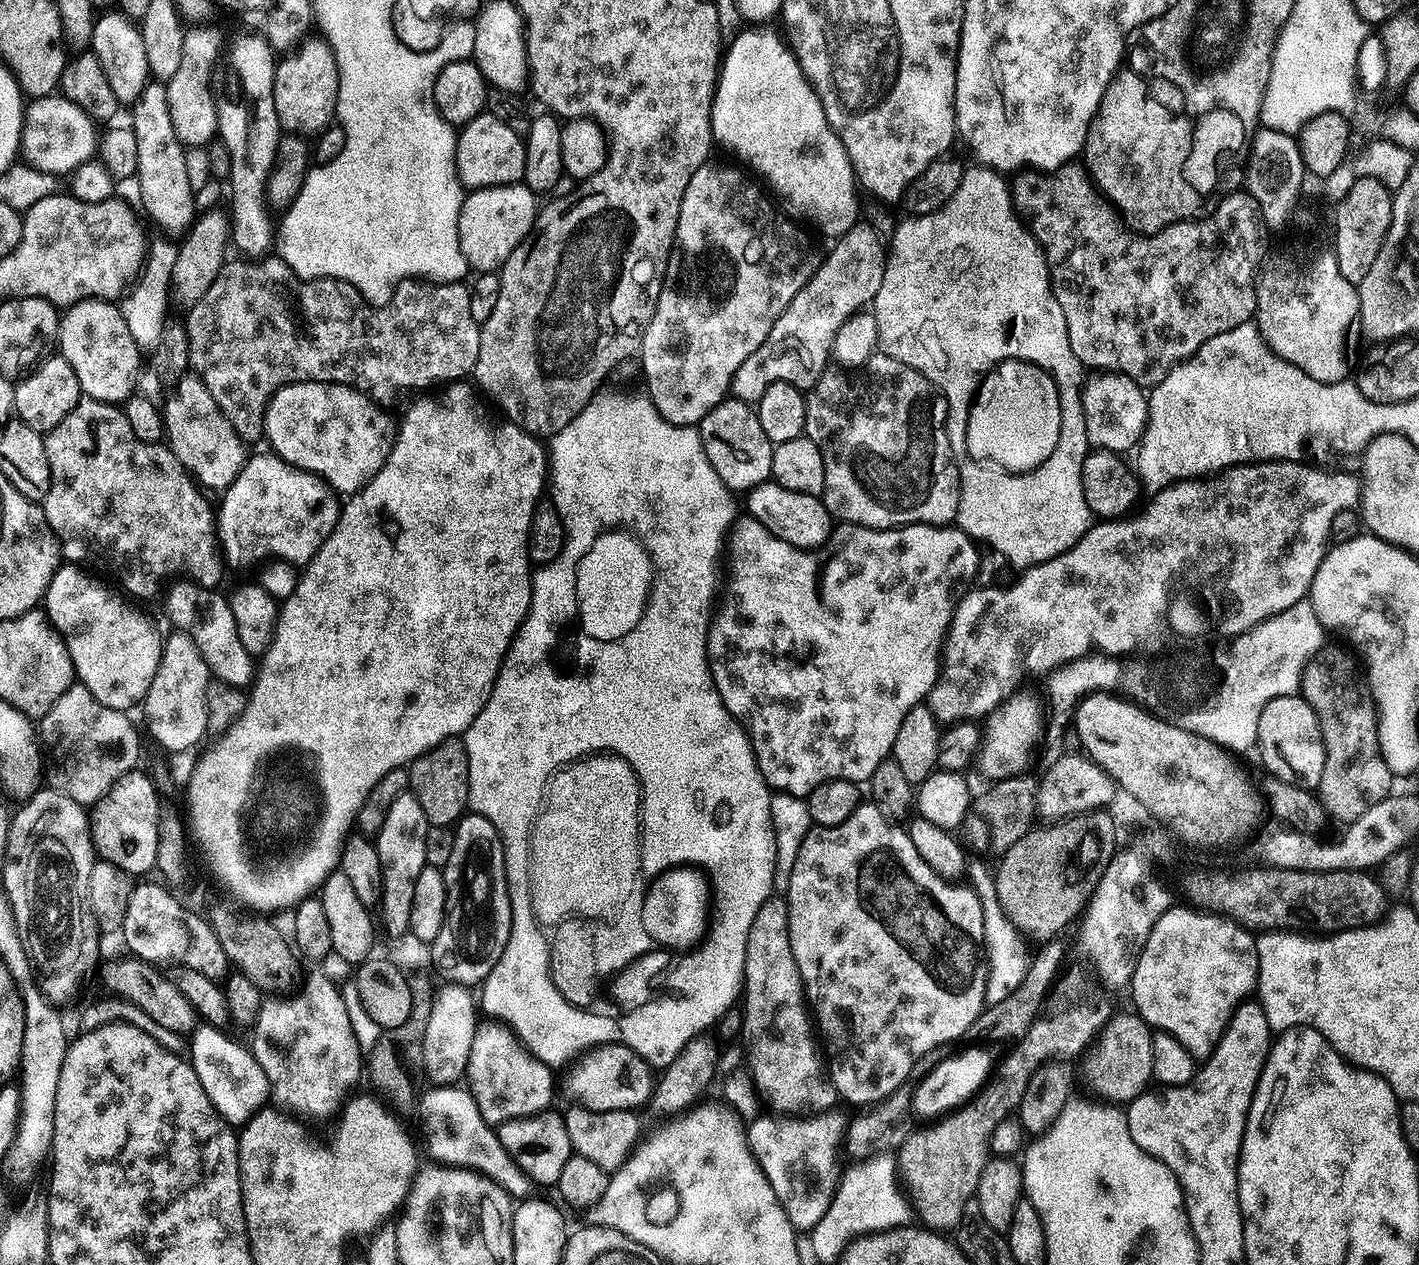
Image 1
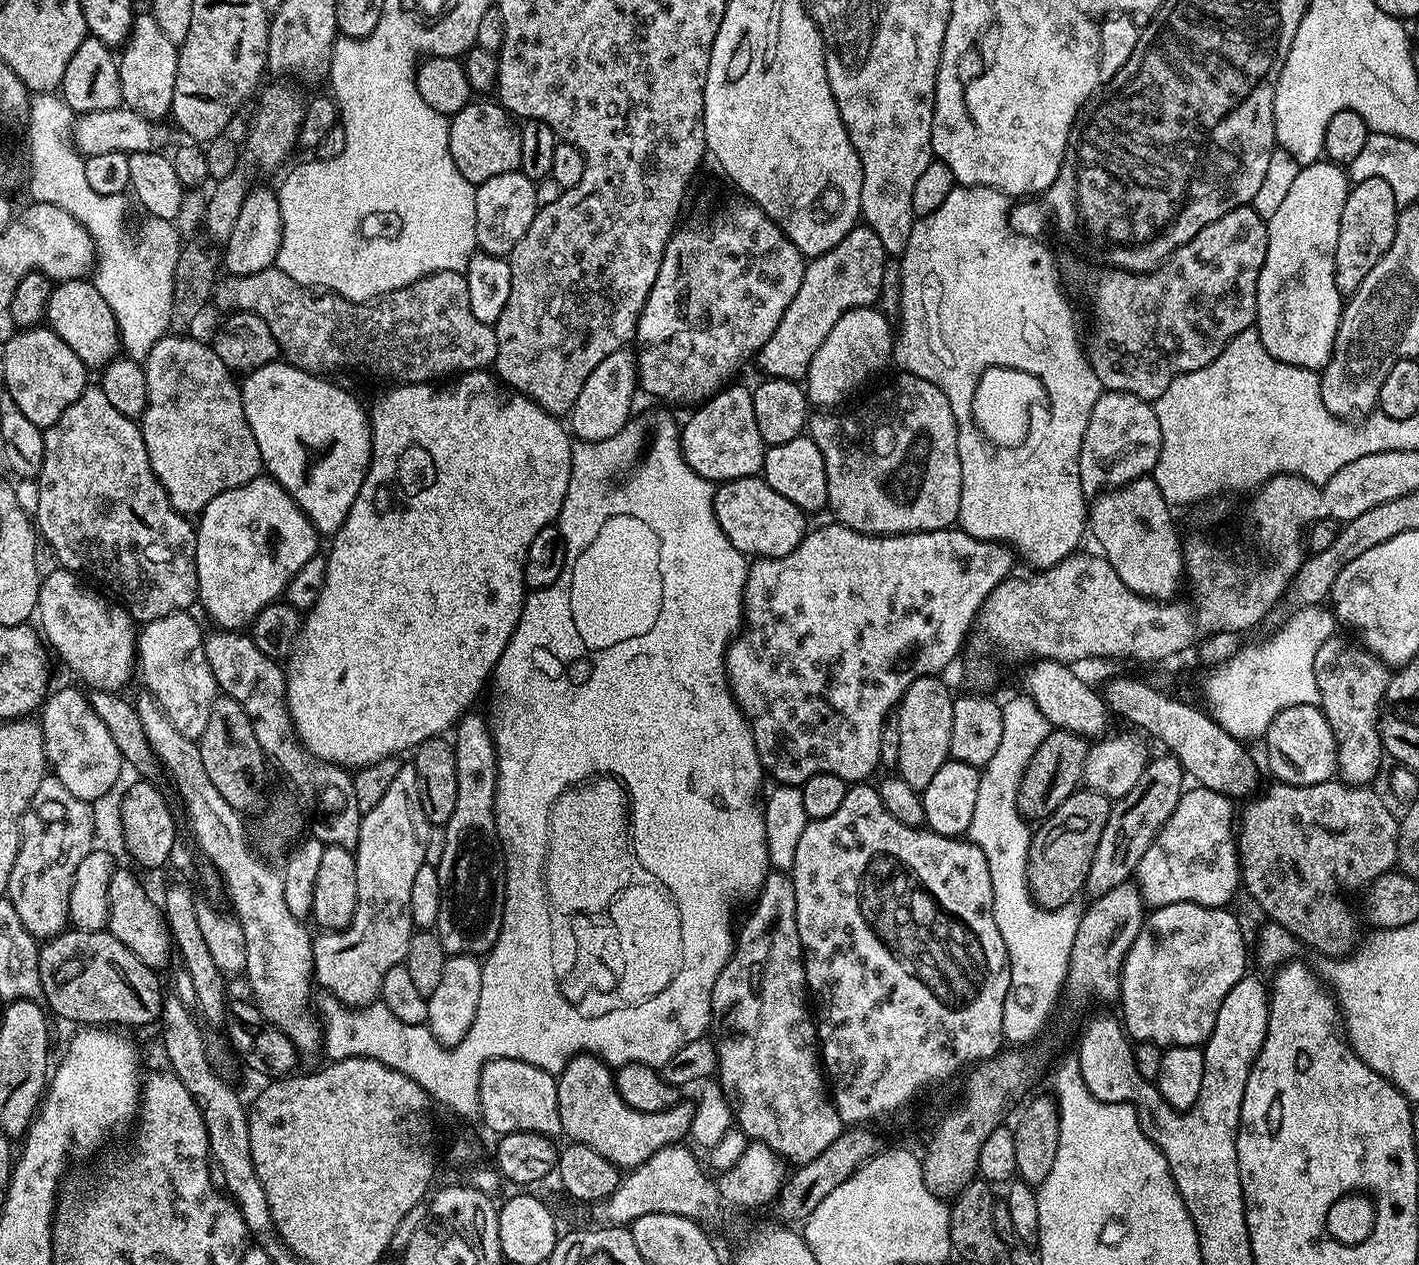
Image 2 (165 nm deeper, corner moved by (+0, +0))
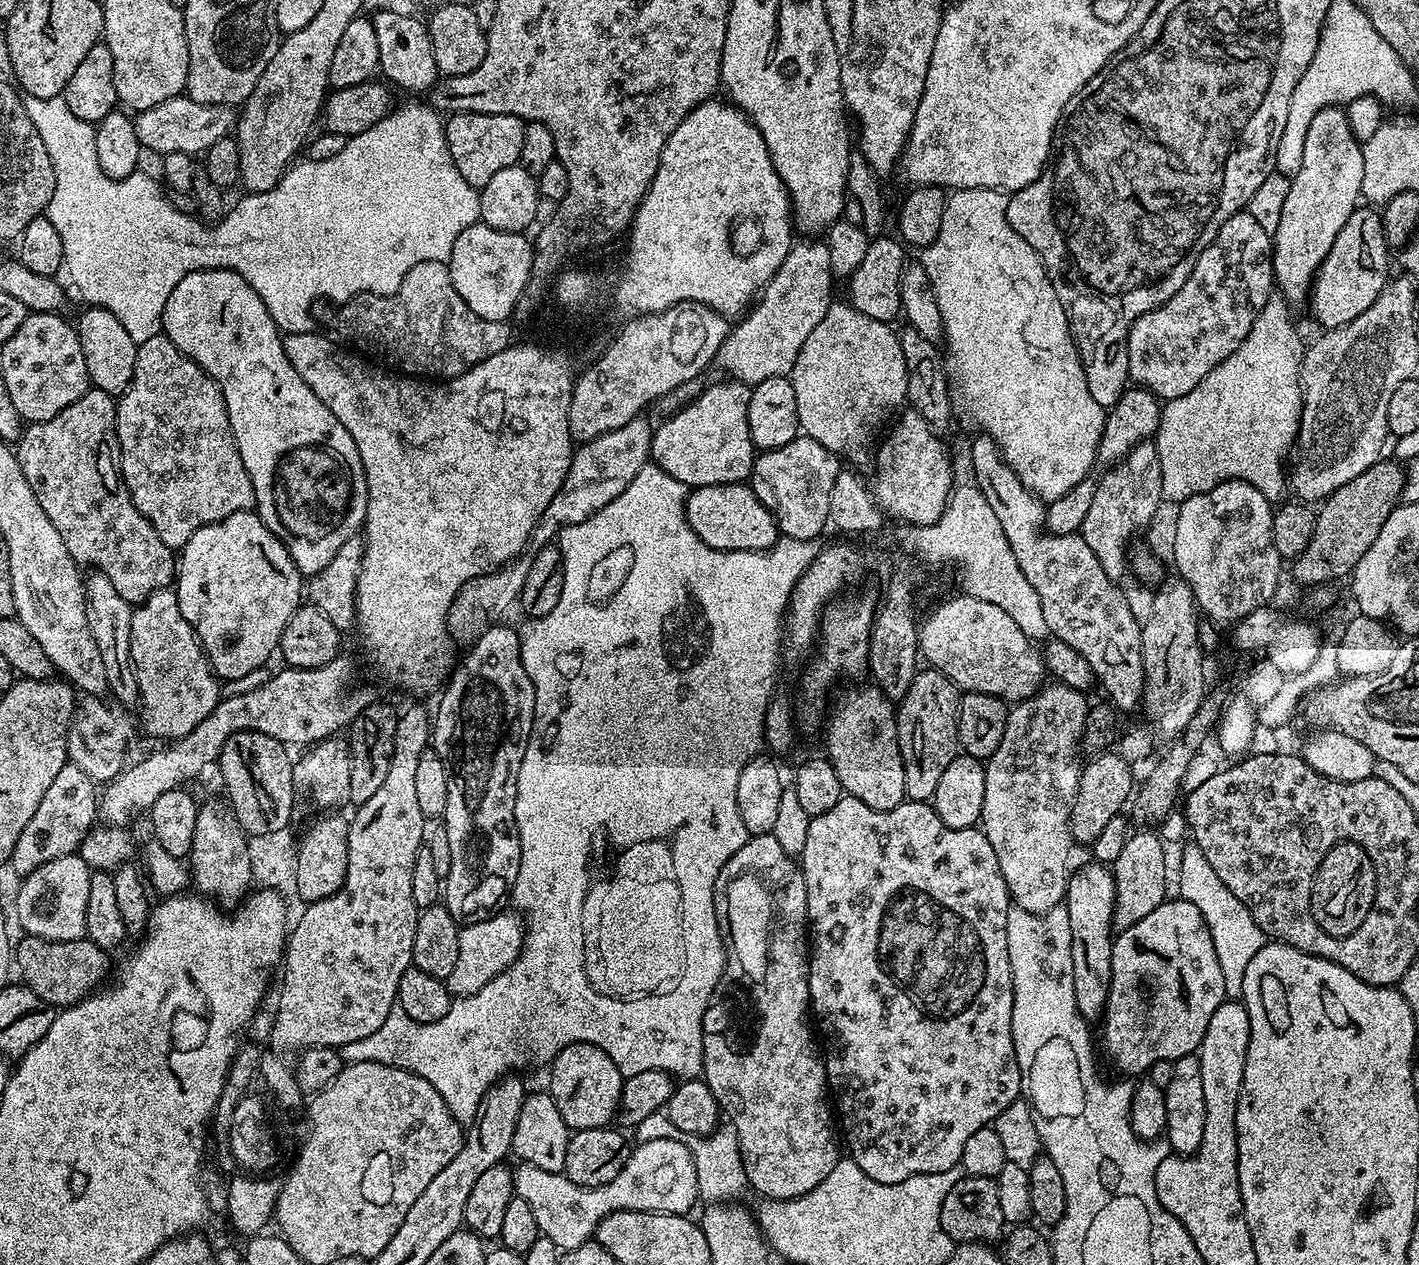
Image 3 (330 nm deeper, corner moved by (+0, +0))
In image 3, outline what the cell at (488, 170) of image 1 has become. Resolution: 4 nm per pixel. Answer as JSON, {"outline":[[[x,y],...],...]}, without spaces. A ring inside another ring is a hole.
{"outline":[[[451,113],[447,117],[444,133],[450,158],[454,158],[454,166],[458,166],[458,174],[462,174],[472,188],[479,190],[490,182],[490,178],[494,178],[494,174],[498,174],[498,170],[517,167],[522,154],[524,126],[525,121],[506,114]]]}

